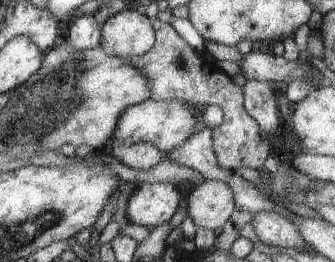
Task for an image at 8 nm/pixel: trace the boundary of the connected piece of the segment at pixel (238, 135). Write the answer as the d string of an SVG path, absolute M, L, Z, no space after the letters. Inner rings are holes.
M158 19L153 20L157 40L154 47L145 55L134 57L131 62L149 77L150 98L153 100L181 101L194 109L204 110L209 104L217 104L224 112L224 119L219 127L212 130L215 158L222 169L253 168L258 170L269 158L272 146L261 131L261 126L254 117L245 112L245 93L240 86L231 82L228 74L221 70L201 70L209 66L199 54L169 26Z

